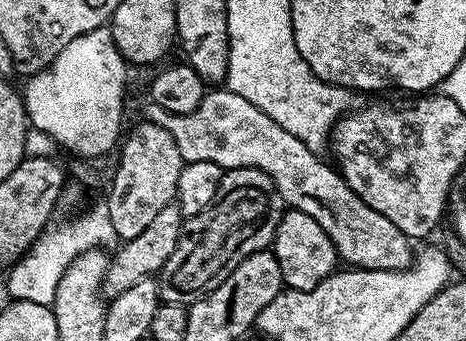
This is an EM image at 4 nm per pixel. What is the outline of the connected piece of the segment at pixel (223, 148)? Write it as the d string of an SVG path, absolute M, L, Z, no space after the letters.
M212 88L194 112L171 114L156 102L149 101L147 105L143 117L174 136L185 162L206 160L224 167L225 171L258 168L266 172L289 207L306 212L306 216L314 216L314 220L322 224L322 232L330 236L337 255L343 261L345 258L349 267L405 270L412 265L413 239L406 237L398 224L386 220L382 212L374 212L374 208L359 198L335 165L327 166L317 151L306 148L298 136L290 136L282 124L274 124L274 120L270 120L266 112L254 108L250 100L227 88Z

